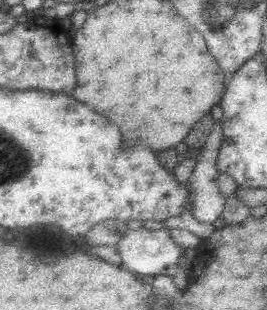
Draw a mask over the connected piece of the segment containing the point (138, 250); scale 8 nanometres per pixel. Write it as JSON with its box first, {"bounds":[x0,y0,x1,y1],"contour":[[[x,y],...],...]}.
{"bounds":[116,225,193,293],"contour":[[[147,225],[136,231],[125,229],[119,236],[116,249],[121,254],[123,264],[127,270],[142,276],[170,276],[180,293],[183,293],[189,287],[190,270],[181,267],[183,262],[181,257],[183,254],[186,255],[184,260],[191,260],[193,252],[175,243],[170,236],[170,230],[166,227]]]}

